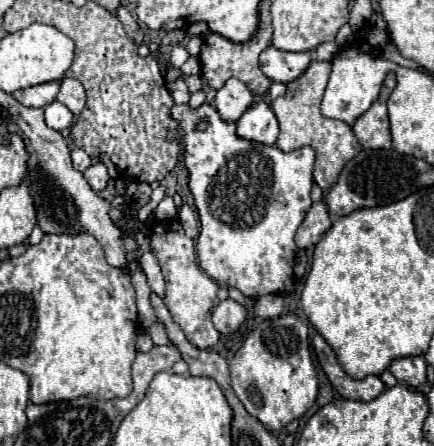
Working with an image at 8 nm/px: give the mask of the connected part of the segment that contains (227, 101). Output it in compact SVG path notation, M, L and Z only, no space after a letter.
M237 78L227 80L225 86L217 90L217 96L213 100L215 110L225 122L237 122L251 104L253 104L253 94Z

